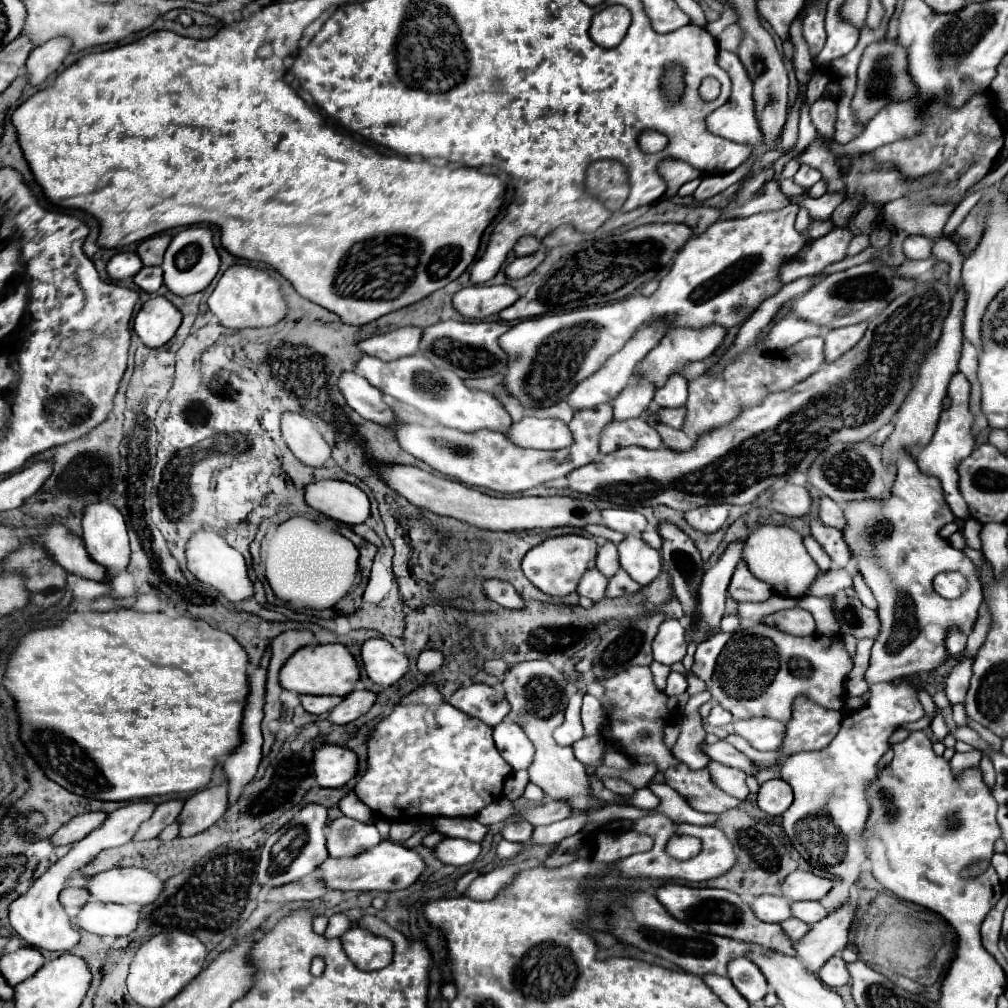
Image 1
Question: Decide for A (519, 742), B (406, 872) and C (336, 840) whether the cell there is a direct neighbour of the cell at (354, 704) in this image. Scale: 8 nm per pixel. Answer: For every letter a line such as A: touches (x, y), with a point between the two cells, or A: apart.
A: apart
B: apart
C: apart

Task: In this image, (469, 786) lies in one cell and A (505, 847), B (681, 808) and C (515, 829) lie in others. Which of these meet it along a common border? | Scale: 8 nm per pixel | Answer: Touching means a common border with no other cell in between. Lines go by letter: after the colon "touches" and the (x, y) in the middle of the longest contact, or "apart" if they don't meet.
A: apart
B: apart
C: apart

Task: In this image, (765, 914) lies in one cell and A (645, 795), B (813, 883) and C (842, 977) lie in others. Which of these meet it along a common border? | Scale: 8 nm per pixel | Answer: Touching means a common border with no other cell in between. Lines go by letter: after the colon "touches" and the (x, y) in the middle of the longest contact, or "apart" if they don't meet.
A: apart
B: touches (786, 897)
C: apart

